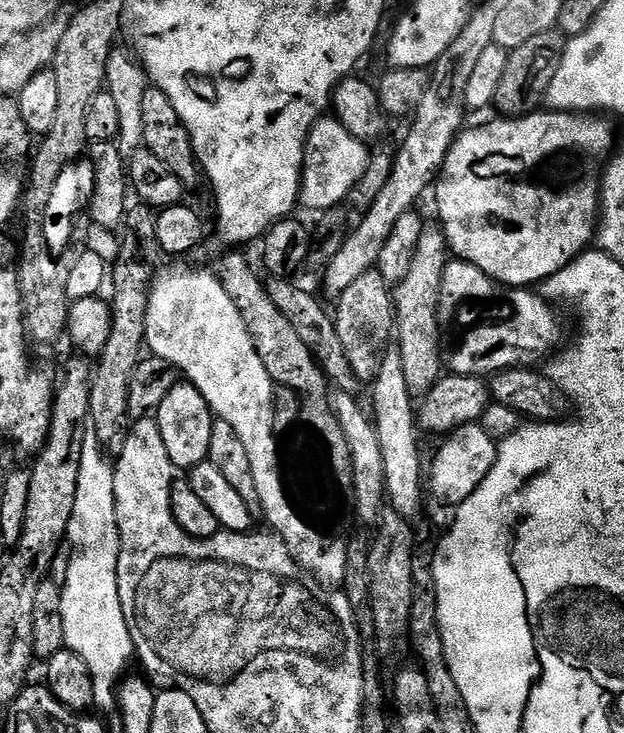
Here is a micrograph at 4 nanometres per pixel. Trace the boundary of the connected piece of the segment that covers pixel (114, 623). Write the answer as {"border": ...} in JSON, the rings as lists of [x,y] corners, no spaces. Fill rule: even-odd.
{"border":[[[89,434],[82,442],[82,466],[78,466],[78,494],[74,498],[74,514],[66,544],[72,547],[72,561],[68,564],[68,573],[62,579],[62,626],[64,643],[86,666],[90,666],[90,678],[94,678],[95,707],[104,712],[115,713],[118,708],[120,682],[129,671],[128,663],[133,663],[134,649],[126,618],[122,614],[122,602],[118,598],[118,550],[120,549],[120,531],[116,521],[116,503],[114,502],[113,461],[100,449],[96,437]]]}

